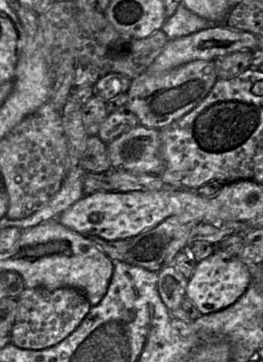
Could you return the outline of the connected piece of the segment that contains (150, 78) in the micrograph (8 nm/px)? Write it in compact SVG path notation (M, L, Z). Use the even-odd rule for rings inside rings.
M195 60L164 73L145 71L132 79L126 105L137 116L140 125L162 129L200 104L217 80L212 60Z

